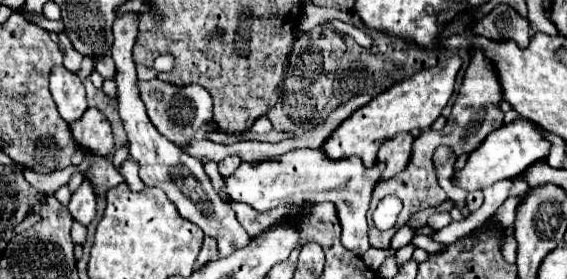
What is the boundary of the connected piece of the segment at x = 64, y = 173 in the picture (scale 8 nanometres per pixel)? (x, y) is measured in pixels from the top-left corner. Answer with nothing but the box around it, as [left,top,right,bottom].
[24,157,90,195]

